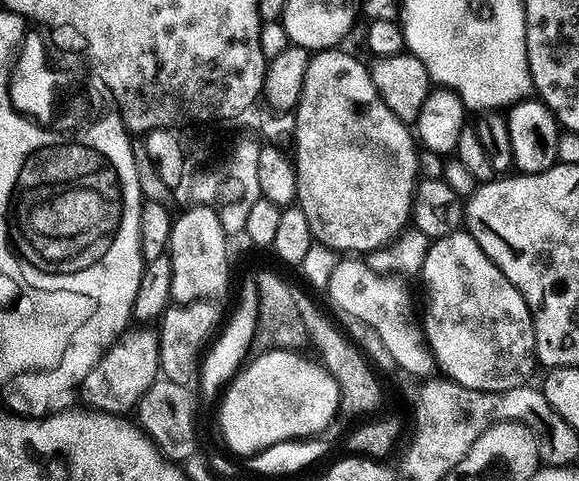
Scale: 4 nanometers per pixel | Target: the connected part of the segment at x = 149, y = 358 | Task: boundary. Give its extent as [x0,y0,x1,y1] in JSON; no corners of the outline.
[78,328,160,416]

